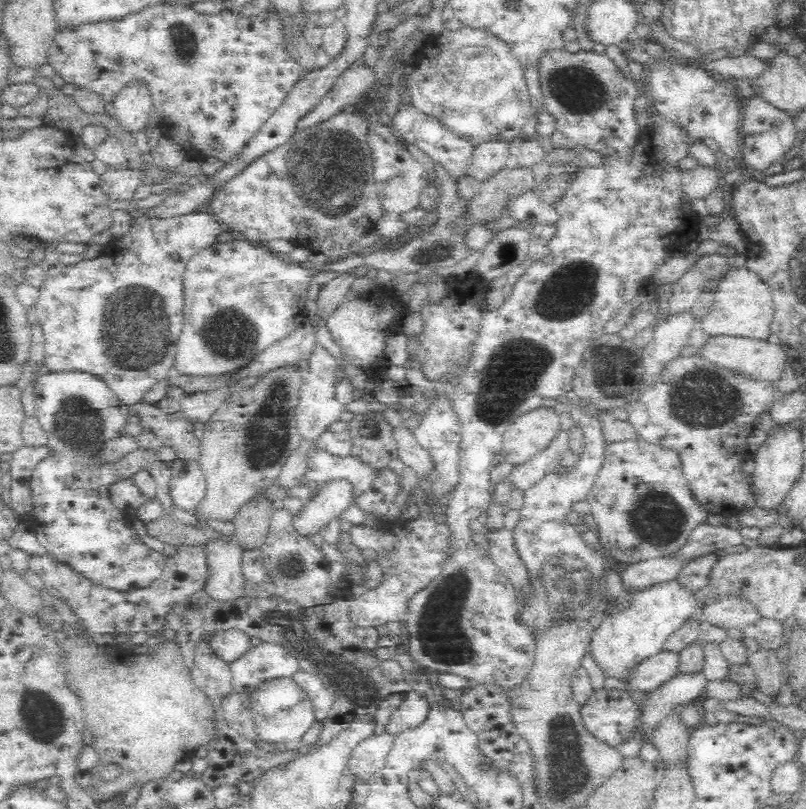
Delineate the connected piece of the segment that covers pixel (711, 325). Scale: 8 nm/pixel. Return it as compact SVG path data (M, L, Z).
M730 265L717 280L722 282L713 282L713 288L720 290L715 290L713 305L702 320L704 332L710 336L720 336L720 334L744 336L748 332L750 338L766 338L774 316L770 288L754 272L750 272L747 266L737 268Z

